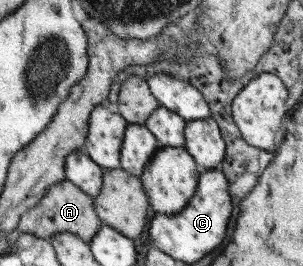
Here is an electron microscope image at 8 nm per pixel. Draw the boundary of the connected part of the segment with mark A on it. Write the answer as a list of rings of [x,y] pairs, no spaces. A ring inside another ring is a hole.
[[[63,180],[51,186],[49,193],[23,215],[16,230],[19,233],[34,234],[45,240],[53,234],[73,233],[89,243],[103,224],[94,210],[94,198],[82,192],[70,180]]]

